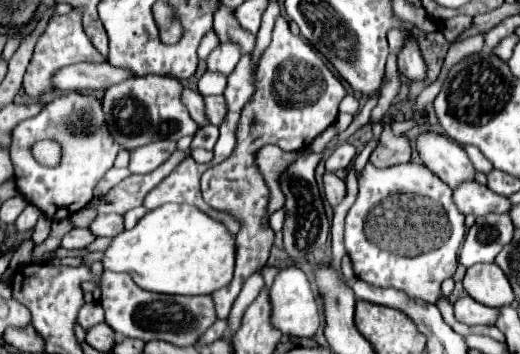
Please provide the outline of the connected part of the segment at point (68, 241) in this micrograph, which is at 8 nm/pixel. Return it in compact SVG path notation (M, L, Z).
M74 228L62 238L60 246L66 250L80 250L86 248L90 242L94 242L94 236L90 234L88 228Z

